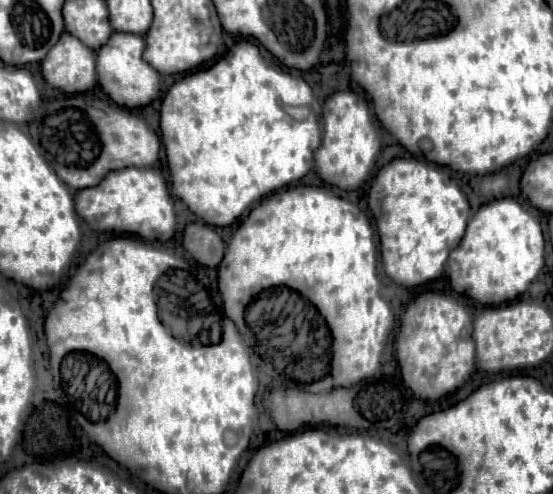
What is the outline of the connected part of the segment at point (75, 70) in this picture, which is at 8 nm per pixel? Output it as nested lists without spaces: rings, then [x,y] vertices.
[[[62,32],[40,64],[44,80],[68,94],[86,92],[96,84],[94,50],[84,46],[76,36]]]

